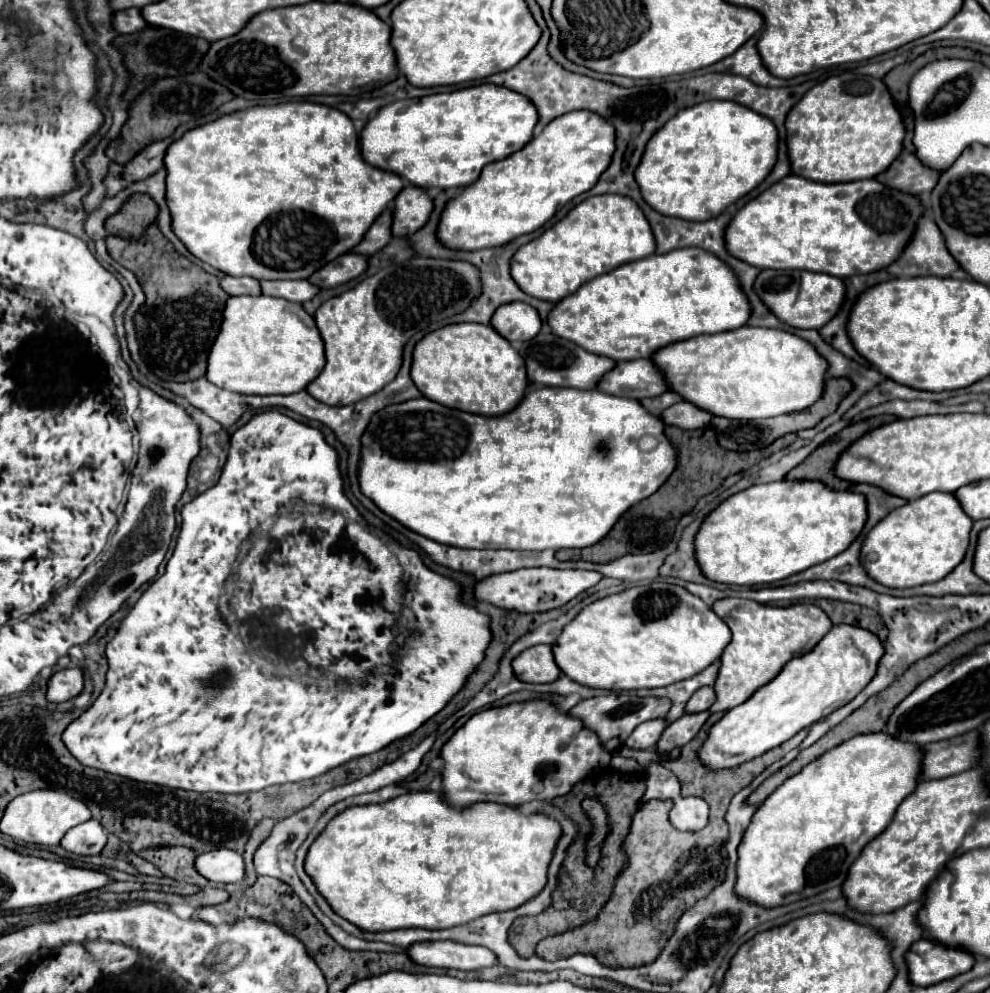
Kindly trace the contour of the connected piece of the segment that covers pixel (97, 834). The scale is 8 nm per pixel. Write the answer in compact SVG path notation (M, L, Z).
M84 821L76 827L72 827L64 837L62 837L62 847L66 851L78 853L78 855L100 855L108 841L106 829L96 821Z

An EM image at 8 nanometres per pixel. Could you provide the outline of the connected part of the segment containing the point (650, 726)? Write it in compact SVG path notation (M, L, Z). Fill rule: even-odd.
M664 719L644 721L632 731L632 735L626 741L626 747L630 747L630 749L652 749L658 743L664 729L666 729Z

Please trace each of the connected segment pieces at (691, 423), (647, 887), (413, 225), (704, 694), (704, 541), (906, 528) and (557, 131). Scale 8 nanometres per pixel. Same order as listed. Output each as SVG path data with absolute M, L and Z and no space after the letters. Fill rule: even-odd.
M682 401L682 403L676 403L672 407L668 407L664 413L662 413L662 421L666 425L676 425L680 429L700 429L700 427L706 427L710 421L712 421L712 413L688 403L688 401Z
M712 713L710 719L700 729L700 735L696 735L692 743L682 747L682 755L678 759L668 761L668 769L682 783L682 797L700 797L708 803L710 807L708 825L700 831L678 831L668 819L668 811L674 805L672 799L646 801L636 811L630 827L630 835L624 843L624 849L630 857L630 865L618 877L614 893L610 901L604 905L604 909L600 911L598 919L580 925L576 929L570 929L566 933L542 939L536 947L536 955L540 955L542 959L560 959L574 953L592 953L594 957L598 957L602 965L610 965L610 967L648 965L666 947L680 915L724 881L726 853L722 859L722 843L726 845L728 841L728 827L724 821L724 813L728 809L730 799L740 789L752 783L752 779L748 779L746 775L756 775L756 771L750 771L750 765L746 763L732 769L716 771L706 767L698 759L700 745L706 741L710 727L722 715L724 713ZM682 855L684 855L684 865L680 865Z
M414 185L404 187L396 197L392 233L414 235L418 229L422 229L428 223L432 211L434 211L434 201L424 189Z
M700 687L700 689L690 697L690 701L686 703L686 713L706 711L714 701L716 701L714 689L712 689L712 687Z
M784 479L766 485L752 485L720 503L704 519L696 535L696 551L700 567L704 567L708 579L728 585L764 585L786 579L846 551L846 547L850 547L850 543L862 533L866 519L868 507L864 495L834 491L820 481Z
M928 493L920 499L908 501L904 507L894 509L868 533L862 545L862 563L868 565L870 577L886 587L916 587L940 581L964 559L972 525L974 521L966 515L954 493Z
M570 111L568 115L560 115L560 119L548 123L542 129L542 133L534 137L524 149L516 151L504 161L494 161L486 165L478 181L474 181L458 197L448 201L448 207L444 209L444 219L440 219L440 239L444 239L448 247L474 251L504 245L520 235L540 229L568 201L572 201L584 191L590 191L596 185L596 181L612 161L614 149L616 149L614 127L602 115L594 111Z

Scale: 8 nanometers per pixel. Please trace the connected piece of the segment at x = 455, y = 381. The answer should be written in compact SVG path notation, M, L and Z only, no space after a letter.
M480 323L446 325L418 341L412 355L412 381L424 397L440 405L488 417L512 411L528 387L520 353L492 325Z

